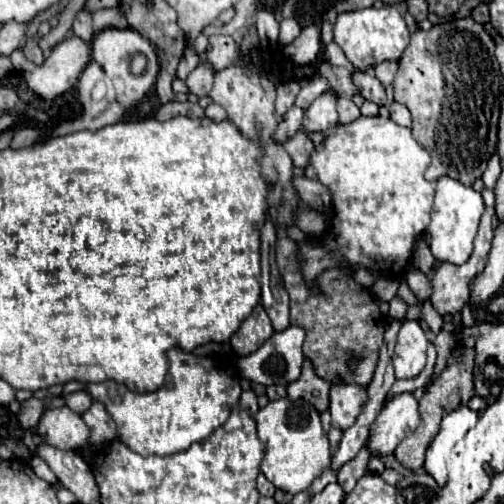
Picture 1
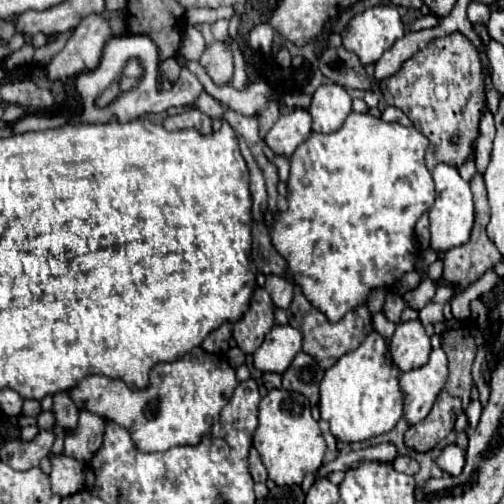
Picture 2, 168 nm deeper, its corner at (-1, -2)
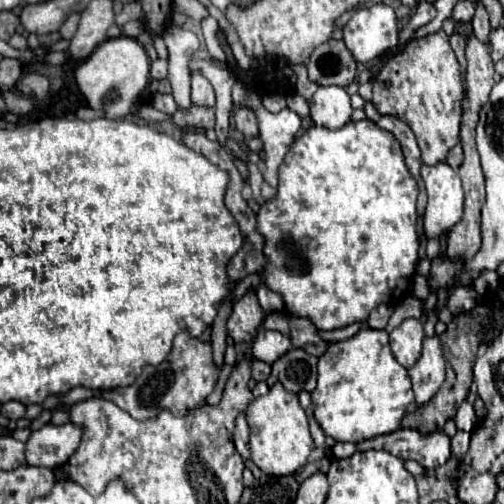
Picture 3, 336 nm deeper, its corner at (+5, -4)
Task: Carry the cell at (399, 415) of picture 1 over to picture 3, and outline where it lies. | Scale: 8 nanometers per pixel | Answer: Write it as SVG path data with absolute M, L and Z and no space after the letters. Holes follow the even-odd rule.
M438 335L424 339L424 349L414 367L408 369L412 379L412 389L416 395L416 403L424 405L430 397L440 389L446 373L446 361L442 355L442 345Z

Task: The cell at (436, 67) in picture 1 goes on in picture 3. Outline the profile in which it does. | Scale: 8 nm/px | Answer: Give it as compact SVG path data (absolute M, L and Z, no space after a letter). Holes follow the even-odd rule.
M442 29L426 37L410 39L406 49L382 67L372 89L372 103L380 115L394 115L410 125L422 151L424 165L446 161L448 151L458 143L464 85L458 59Z

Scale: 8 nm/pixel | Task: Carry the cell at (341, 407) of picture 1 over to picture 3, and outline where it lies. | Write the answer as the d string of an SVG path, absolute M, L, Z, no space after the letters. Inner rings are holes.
M364 327L352 339L332 343L318 357L318 385L312 391L312 411L324 433L336 441L360 443L394 433L412 401L408 371L392 355L386 331Z

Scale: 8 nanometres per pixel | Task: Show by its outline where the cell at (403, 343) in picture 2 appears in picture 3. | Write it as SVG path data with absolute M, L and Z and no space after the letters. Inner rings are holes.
M404 319L392 333L390 333L390 347L398 363L410 369L420 353L422 353L422 339L424 329L420 319Z

